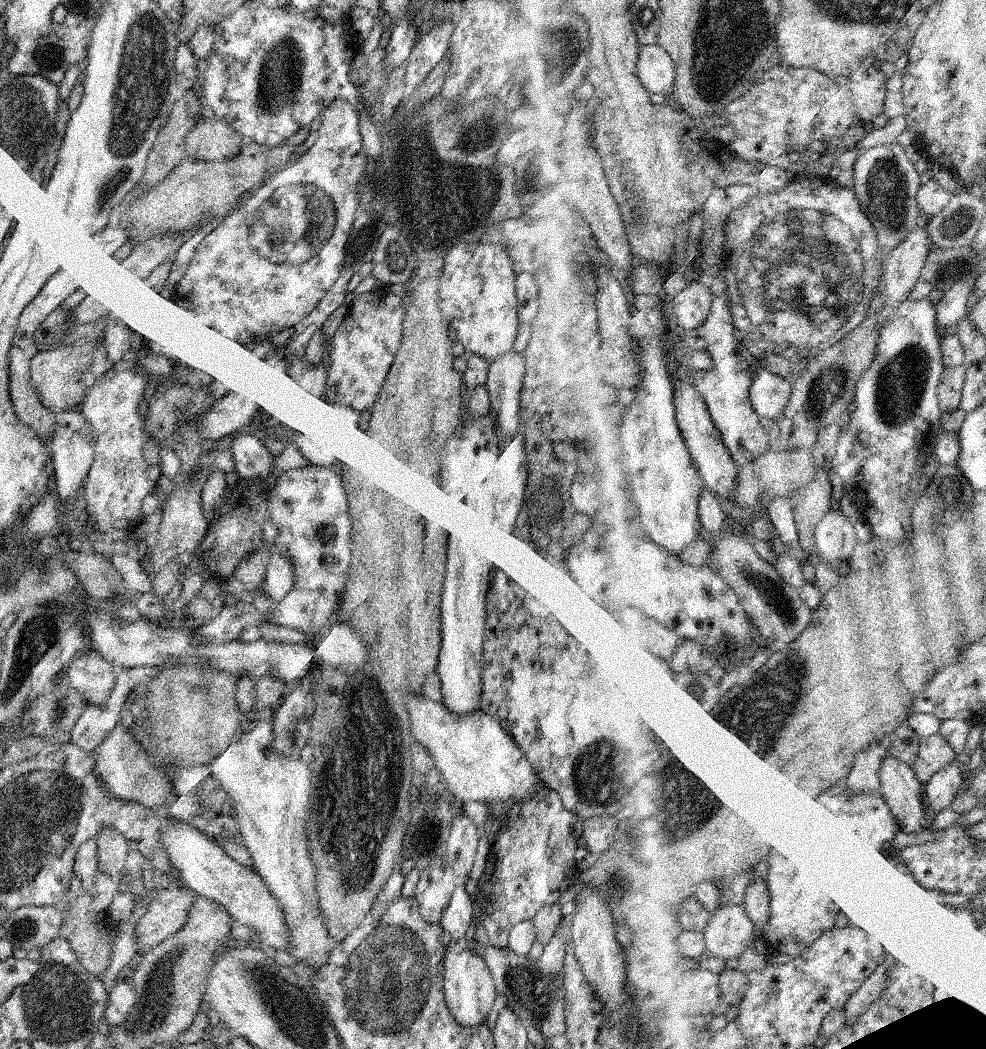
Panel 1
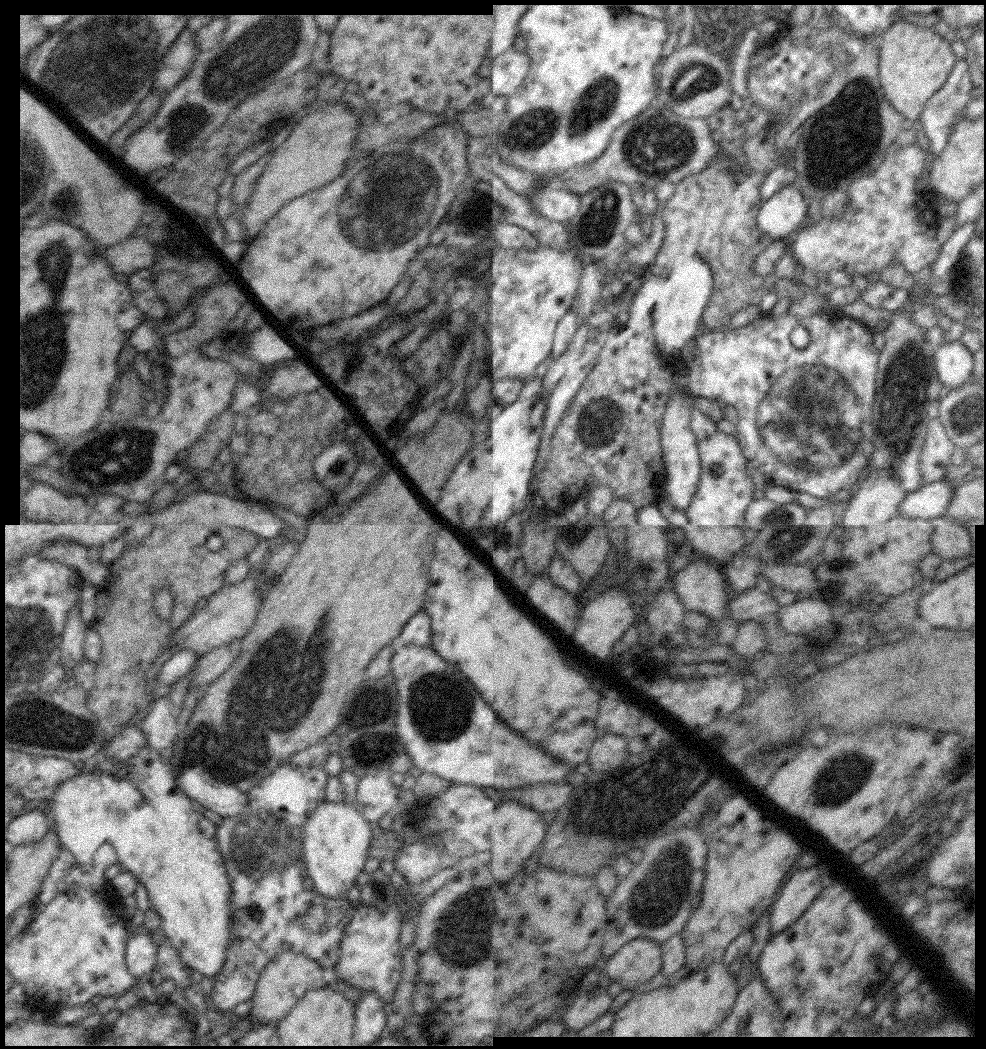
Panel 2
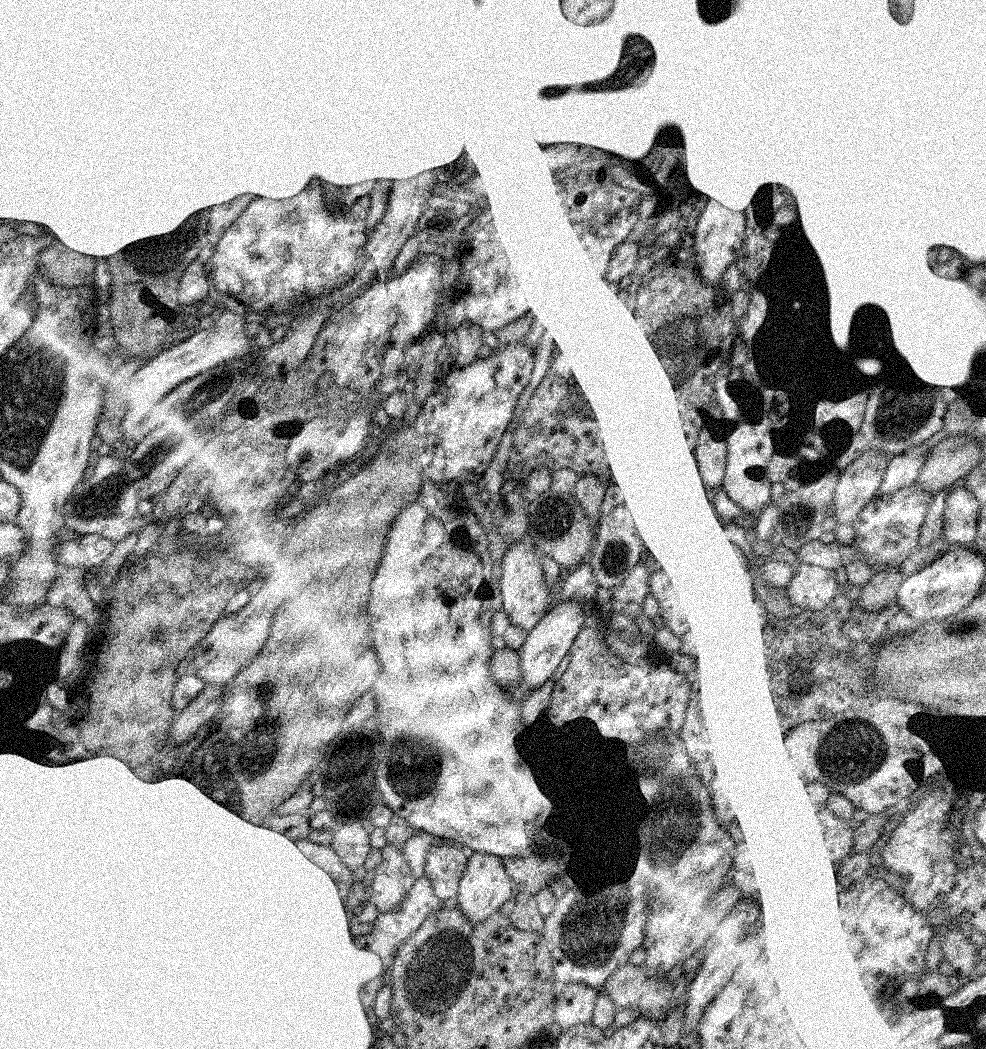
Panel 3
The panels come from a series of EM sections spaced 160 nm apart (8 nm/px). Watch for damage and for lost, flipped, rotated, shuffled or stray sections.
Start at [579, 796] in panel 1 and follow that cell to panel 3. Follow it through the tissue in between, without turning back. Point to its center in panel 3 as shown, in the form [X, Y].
[437, 612]

